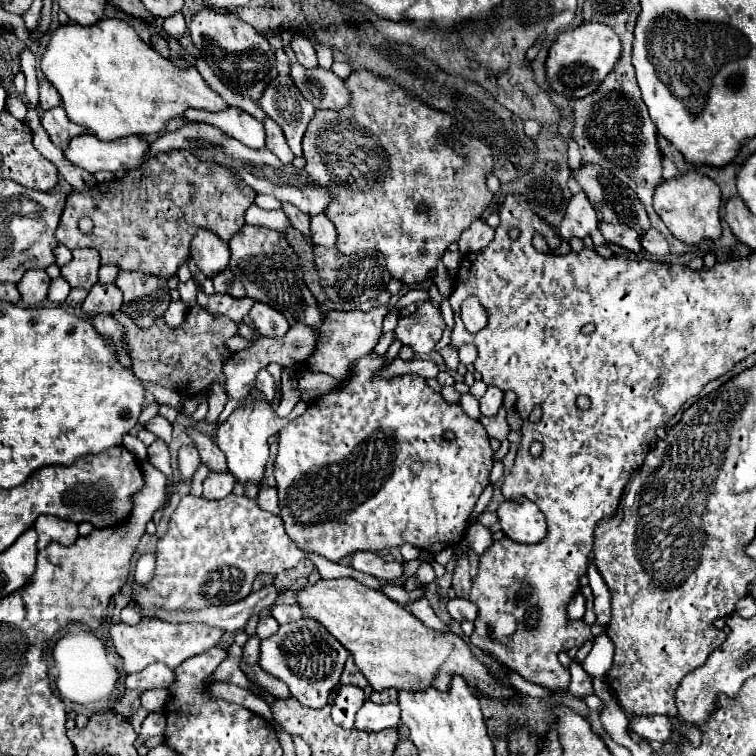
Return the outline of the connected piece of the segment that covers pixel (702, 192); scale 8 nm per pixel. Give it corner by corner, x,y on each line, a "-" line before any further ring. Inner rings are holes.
687,171
683,175
677,175
675,179
661,181
655,187
653,193
653,209
663,219
667,229
683,243
699,243
701,239
717,239
721,233
721,219
719,219
719,207
721,207
721,191
719,185
697,173

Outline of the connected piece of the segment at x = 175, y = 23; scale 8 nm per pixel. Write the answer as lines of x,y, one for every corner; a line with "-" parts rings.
181,11
164,20
162,27
177,41
182,38
187,24

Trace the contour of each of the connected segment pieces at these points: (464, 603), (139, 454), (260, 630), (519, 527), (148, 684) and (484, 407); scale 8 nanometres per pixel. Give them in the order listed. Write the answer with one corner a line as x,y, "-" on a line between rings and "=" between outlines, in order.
455,597
455,599
451,599
449,603
447,603
447,611
451,613
451,617
455,619
455,621
475,621
475,617
477,617
477,607
475,607
475,603
471,603
471,601
467,601
467,599
459,599
459,597
=
125,435
123,437
123,445
137,457
137,459
145,459
147,457
147,447
133,435
=
263,615
259,619
259,625
257,625
257,637
259,639
267,639
273,633
277,633
277,629
279,629
279,623
271,615
=
527,499
503,501
497,509
497,517
503,533
517,543
539,543
547,533
541,509
=
153,663
153,665
145,667
141,673
127,675
127,679
125,679
127,689
139,689
139,691
169,689
171,683
175,683
175,673
171,669
167,669
167,665
163,665
163,663
=
487,387
487,393
479,399
481,403
481,413
487,415
487,417
493,417
497,411
499,411
499,405
503,401
503,391
497,389
497,387

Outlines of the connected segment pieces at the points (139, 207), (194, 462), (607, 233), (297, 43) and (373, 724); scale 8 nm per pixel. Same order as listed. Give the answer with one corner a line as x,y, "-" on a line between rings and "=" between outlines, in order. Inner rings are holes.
169,151
149,159
141,169
129,171
123,179
113,179
109,183
99,183
93,189
71,193
57,227
57,241
67,249
95,247
101,253
103,263
115,263
123,271
141,271
159,277
175,275
177,267
187,259
189,243
199,227
213,231
223,241
229,241
243,227
243,213
253,203
255,191
249,187
237,189
229,169
217,163
205,163
191,151
-
79,217
89,217
95,223
91,235
83,235
77,227
=
181,447
179,449
179,471
181,471
181,477
187,481
193,477
193,473
197,471
201,459
199,459
199,453
195,447
=
601,221
599,231
607,243
617,243
617,245
633,251
633,253
641,251
639,233
635,233
635,229
631,229
627,225
607,225
605,221
=
297,37
297,39
293,39
291,47
293,47
295,55
297,55
297,61
299,61
303,67
307,67
307,69
315,69
315,67
317,67
315,49
313,49
313,45
311,45
307,39
=
365,701
355,719
355,727
367,733
383,731
387,727
397,727
397,725
399,725
399,705
395,703
377,705
373,701

